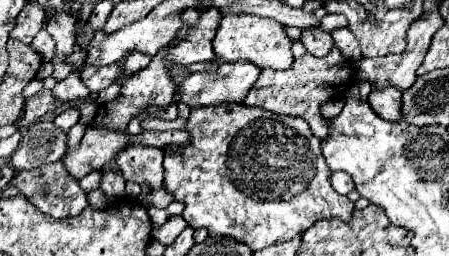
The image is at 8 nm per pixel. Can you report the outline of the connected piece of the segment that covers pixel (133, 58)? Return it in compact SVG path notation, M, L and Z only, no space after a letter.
M133 51L123 60L123 74L133 76L135 72L147 68L149 62L151 62L151 58L147 54L139 54L139 52Z

